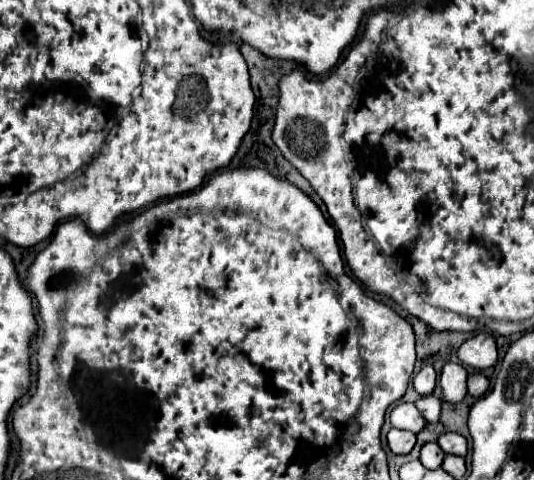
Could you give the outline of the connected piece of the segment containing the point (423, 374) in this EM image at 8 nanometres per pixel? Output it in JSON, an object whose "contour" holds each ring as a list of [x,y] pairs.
{"contour":[[[425,365],[413,379],[415,391],[419,395],[431,395],[435,389],[435,369],[431,365]]]}

